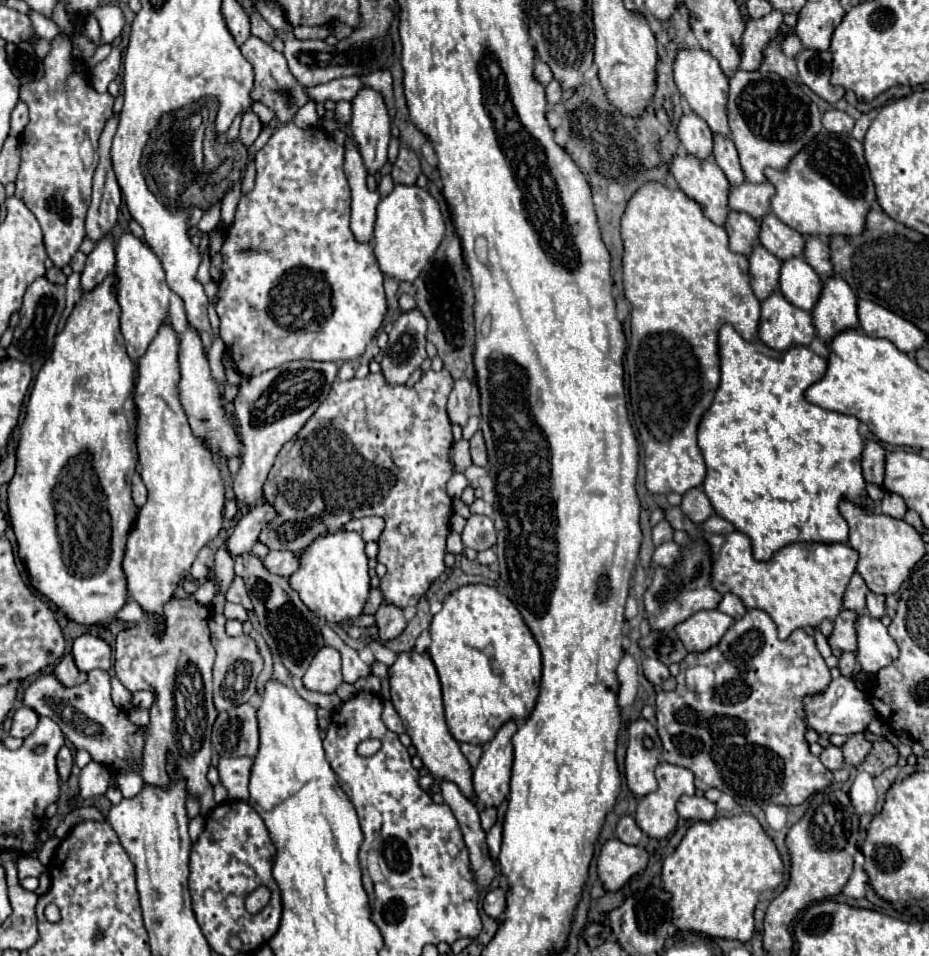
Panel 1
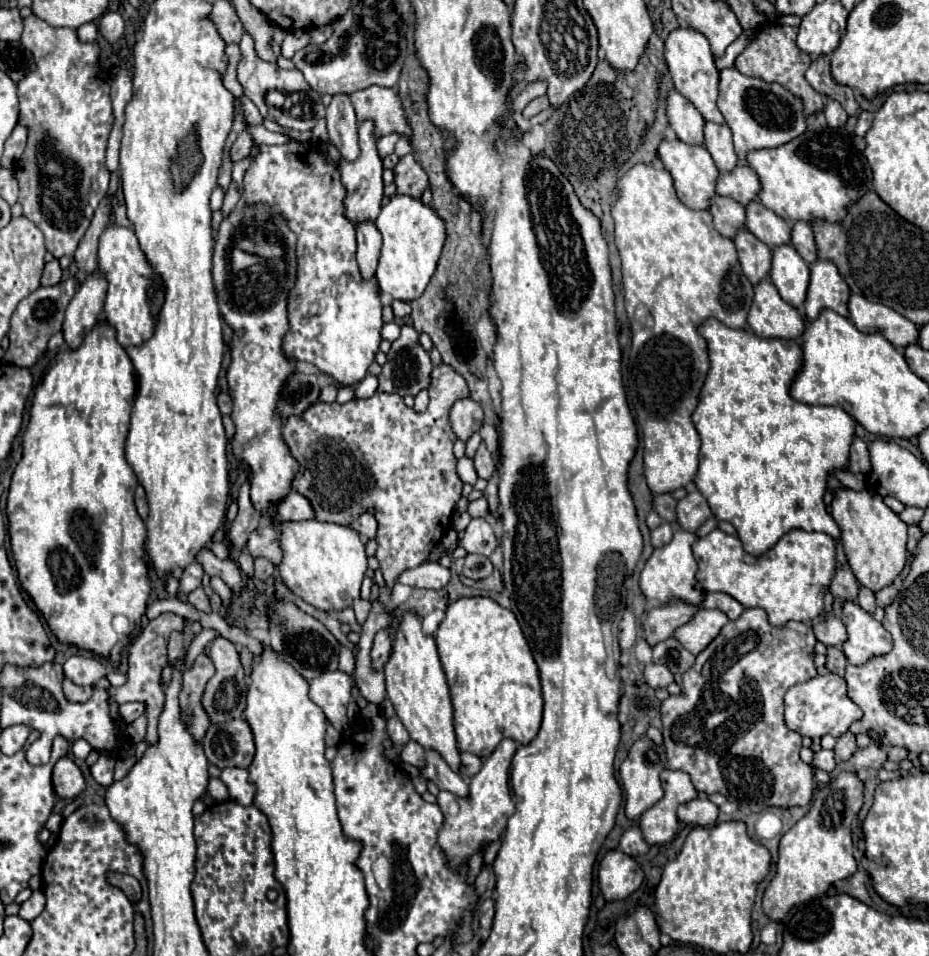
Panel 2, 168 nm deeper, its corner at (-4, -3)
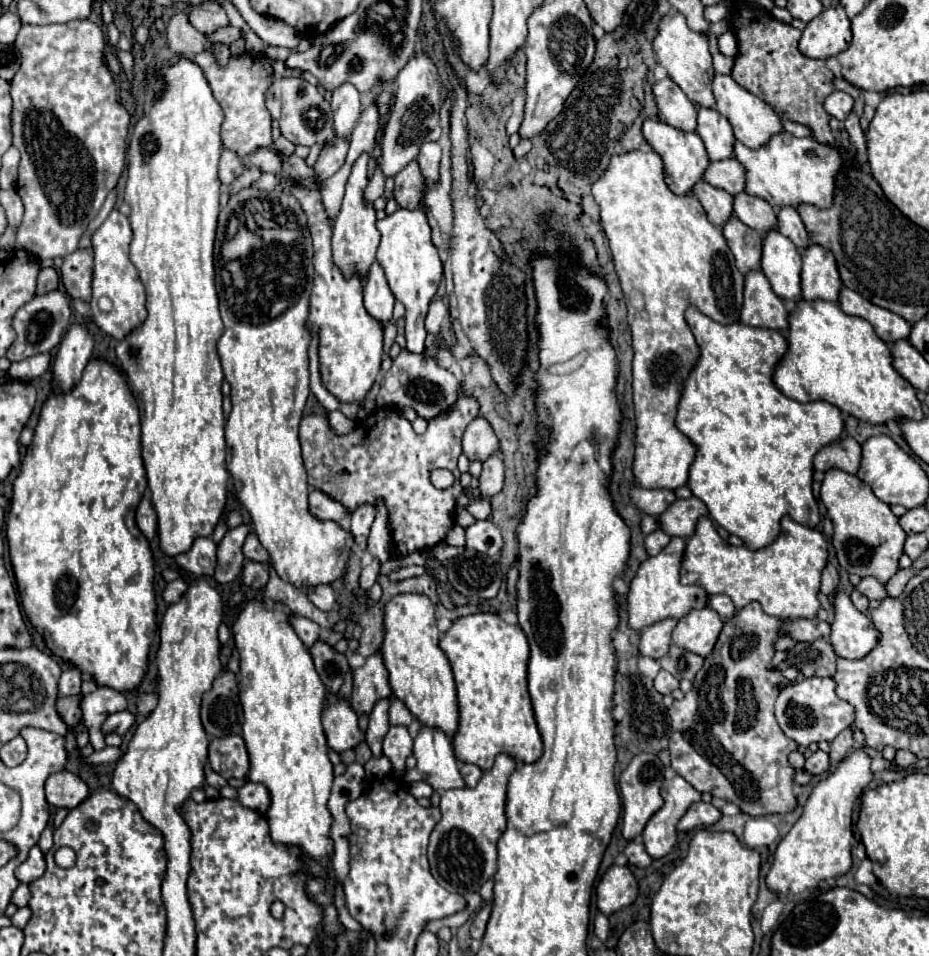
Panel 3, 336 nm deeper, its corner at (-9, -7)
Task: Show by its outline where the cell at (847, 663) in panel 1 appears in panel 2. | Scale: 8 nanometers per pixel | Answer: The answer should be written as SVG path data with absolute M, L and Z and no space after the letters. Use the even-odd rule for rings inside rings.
M828 648L828 656L826 658L828 658L826 660L826 668L830 672L838 674L838 676L844 676L844 670L846 670L846 664L848 664L844 652L840 648Z

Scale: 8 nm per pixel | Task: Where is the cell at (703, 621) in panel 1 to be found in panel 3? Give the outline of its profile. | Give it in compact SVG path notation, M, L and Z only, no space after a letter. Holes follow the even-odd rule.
M711 608L689 610L689 614L679 618L673 630L673 642L679 648L695 652L705 658L713 650L721 628L723 622L719 620L719 614L715 610Z

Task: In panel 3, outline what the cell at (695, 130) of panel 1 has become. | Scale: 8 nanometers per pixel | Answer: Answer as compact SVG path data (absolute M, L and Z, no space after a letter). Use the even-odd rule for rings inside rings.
M671 78L657 80L653 84L653 96L667 124L687 132L695 130L695 104L683 94L683 90Z

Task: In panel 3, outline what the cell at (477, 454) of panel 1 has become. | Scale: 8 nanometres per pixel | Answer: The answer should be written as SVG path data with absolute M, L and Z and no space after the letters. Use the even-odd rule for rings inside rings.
M495 454L483 462L483 472L479 476L481 496L491 498L503 490L503 482L505 482L503 472L505 472L505 466L503 466L503 458L499 454Z

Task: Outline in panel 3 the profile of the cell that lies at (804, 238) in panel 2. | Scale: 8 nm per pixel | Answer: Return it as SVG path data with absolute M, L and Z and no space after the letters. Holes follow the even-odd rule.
M781 206L777 212L777 230L787 236L799 250L807 248L809 234L803 228L803 222L793 206Z

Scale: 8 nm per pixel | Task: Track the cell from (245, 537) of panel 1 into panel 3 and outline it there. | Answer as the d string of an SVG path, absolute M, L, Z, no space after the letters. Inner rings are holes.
M319 488L311 490L311 494L309 494L309 508L311 508L311 514L315 518L319 518L319 520L339 522L341 518L349 516L349 510L341 502L333 500L325 492L321 492Z

